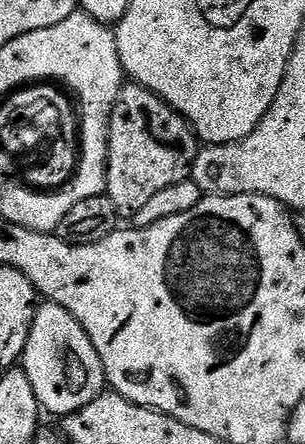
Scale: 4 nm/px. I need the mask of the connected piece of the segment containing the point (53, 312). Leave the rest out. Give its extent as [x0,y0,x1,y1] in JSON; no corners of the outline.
[21,303,107,418]

